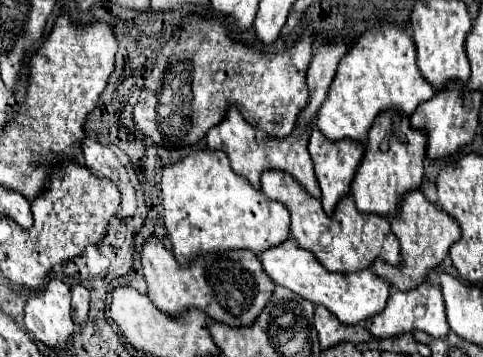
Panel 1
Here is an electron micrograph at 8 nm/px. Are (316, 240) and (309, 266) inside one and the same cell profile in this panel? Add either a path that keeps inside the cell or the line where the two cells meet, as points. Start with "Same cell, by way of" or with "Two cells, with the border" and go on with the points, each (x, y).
Two cells, with the border (290, 237), (294, 237), (302, 248), (312, 252), (320, 261), (320, 264), (330, 272), (348, 273), (371, 268)

